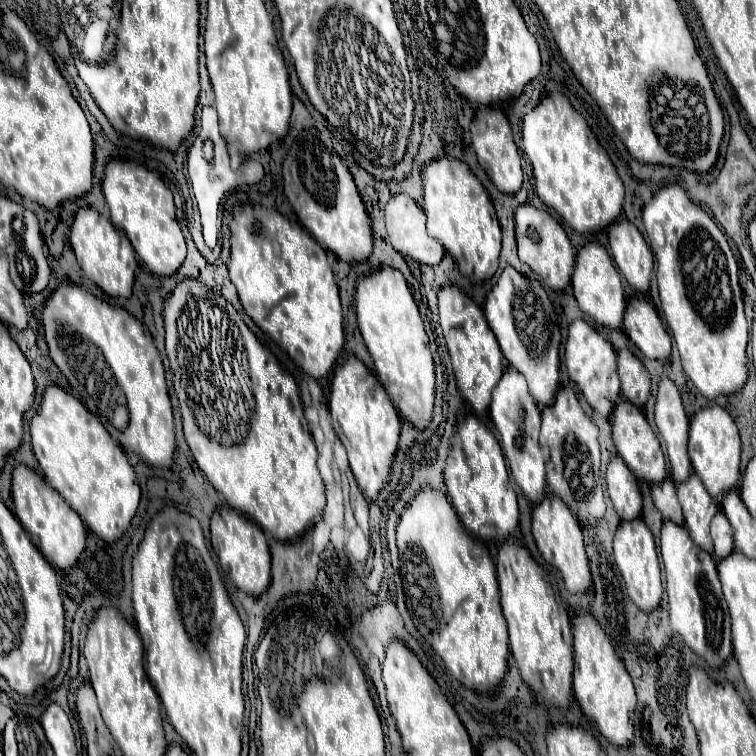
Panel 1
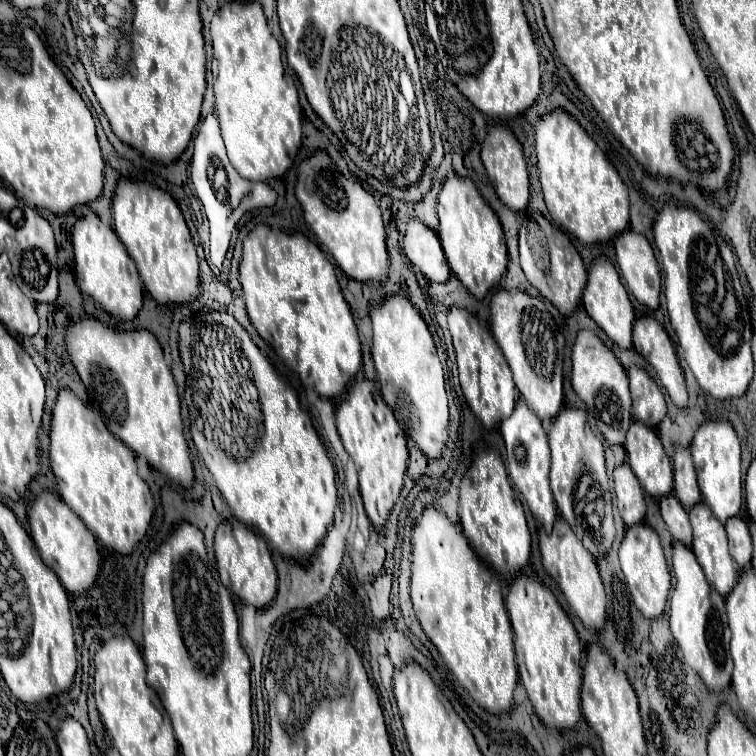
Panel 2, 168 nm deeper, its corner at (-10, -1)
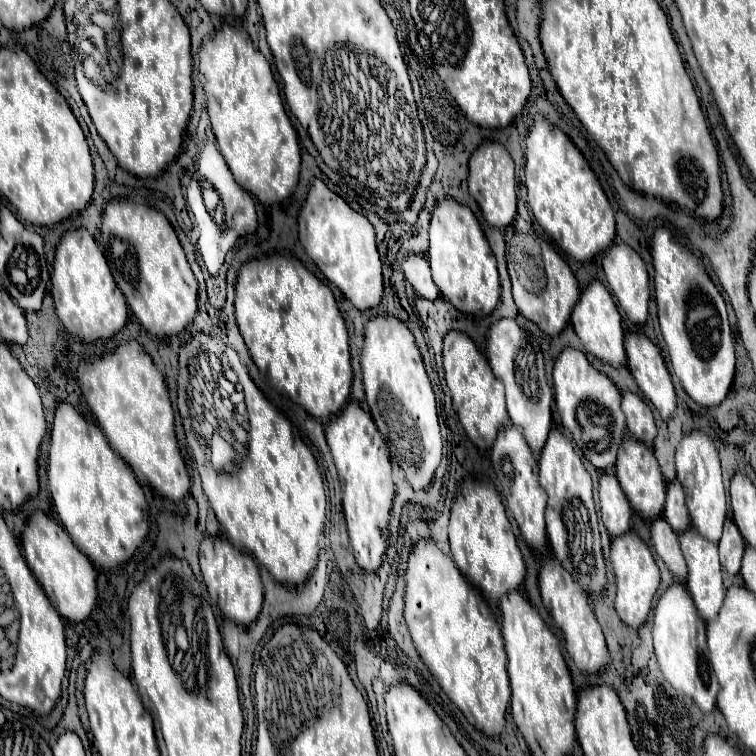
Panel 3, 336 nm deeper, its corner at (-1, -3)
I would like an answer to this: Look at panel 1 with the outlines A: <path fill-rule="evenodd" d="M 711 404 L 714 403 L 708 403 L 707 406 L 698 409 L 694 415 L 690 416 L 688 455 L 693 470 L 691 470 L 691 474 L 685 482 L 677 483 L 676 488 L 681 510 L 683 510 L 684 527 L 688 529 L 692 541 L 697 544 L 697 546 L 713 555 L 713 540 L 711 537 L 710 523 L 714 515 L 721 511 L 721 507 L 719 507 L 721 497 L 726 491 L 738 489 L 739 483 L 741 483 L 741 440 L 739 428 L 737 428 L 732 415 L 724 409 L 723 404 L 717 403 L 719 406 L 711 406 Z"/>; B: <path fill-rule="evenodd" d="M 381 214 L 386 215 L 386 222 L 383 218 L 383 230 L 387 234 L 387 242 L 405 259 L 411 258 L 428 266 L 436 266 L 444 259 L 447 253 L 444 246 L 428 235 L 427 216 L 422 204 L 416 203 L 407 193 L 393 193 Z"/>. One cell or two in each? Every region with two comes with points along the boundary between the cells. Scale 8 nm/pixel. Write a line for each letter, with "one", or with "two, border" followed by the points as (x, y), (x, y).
A: two, border (693, 470), (699, 476), (707, 492), (718, 502)
B: one

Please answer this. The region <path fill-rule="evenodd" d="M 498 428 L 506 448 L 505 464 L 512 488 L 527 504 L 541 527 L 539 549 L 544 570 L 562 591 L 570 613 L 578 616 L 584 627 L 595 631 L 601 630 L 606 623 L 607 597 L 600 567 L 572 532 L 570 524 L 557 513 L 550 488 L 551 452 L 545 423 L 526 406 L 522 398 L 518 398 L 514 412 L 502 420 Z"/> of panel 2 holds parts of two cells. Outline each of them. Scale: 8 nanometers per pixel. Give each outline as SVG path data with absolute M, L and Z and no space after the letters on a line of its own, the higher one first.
M518 398L514 412L502 420L498 428L506 448L505 464L512 488L527 504L541 529L551 532L559 514L550 488L551 452L545 423L526 406L522 398Z
M562 516L557 517L551 532L540 529L539 534L542 565L562 591L570 613L578 616L582 625L588 629L599 631L604 628L607 597L600 567L597 566L590 552L583 547L580 539L570 529L570 524L566 523Z

